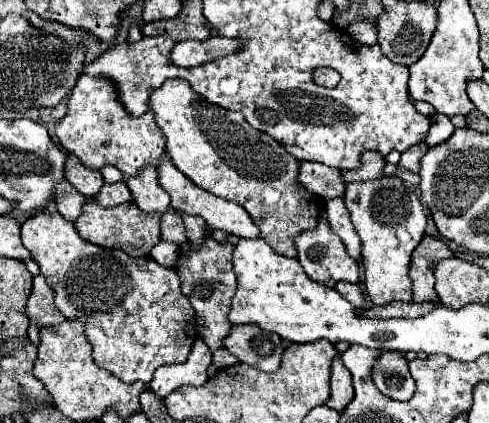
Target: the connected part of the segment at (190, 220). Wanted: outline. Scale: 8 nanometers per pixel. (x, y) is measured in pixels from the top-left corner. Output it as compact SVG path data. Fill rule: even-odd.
M174 210L174 214L178 214L182 220L184 220L184 226L186 226L186 236L188 240L198 246L202 242L202 236L204 236L204 230L206 230L206 222L202 222L202 218L194 216L194 214L180 214Z

